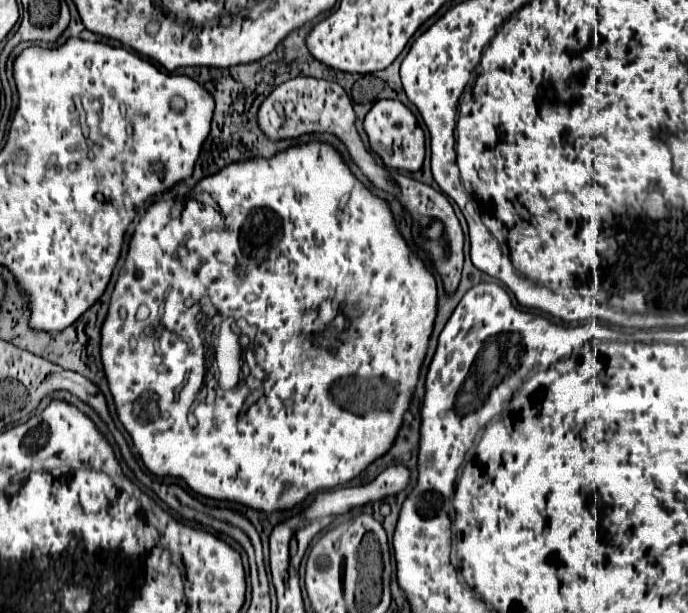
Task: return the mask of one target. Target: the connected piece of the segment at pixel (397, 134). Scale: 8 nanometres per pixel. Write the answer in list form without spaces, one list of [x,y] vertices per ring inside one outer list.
[[[380,99],[364,117],[364,131],[368,135],[370,149],[382,159],[386,167],[402,171],[420,171],[424,163],[424,131],[420,129],[412,111],[394,99]]]

